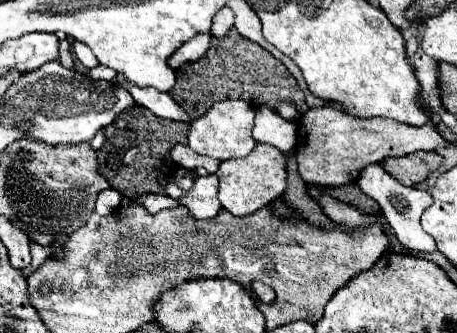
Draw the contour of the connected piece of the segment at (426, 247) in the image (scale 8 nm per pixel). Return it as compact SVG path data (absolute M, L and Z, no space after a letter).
M373 164L373 166L367 166L361 176L359 176L359 186L361 190L373 198L381 210L383 210L383 216L387 218L387 224L393 228L399 244L407 250L413 250L413 252L435 252L437 250L437 244L433 240L433 236L429 236L421 224L419 224L419 218L421 214L433 204L433 198L429 192L425 190L417 190L417 188L405 188L401 182L397 182L395 178L391 178L379 164Z

